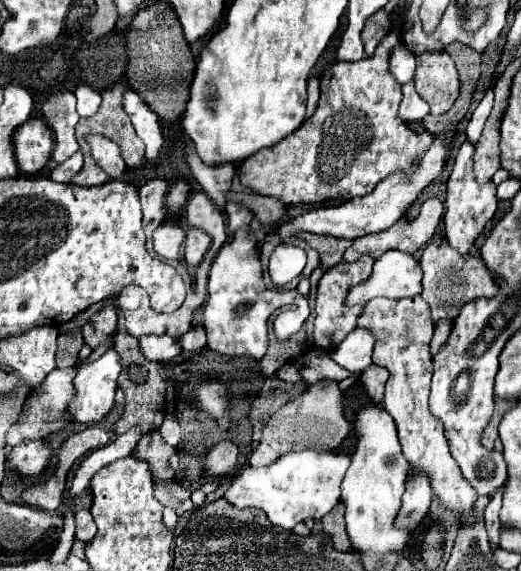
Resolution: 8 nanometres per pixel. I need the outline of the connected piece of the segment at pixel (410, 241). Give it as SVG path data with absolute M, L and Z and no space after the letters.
M431 197L423 203L423 209L417 219L407 221L401 219L397 225L377 233L355 239L355 243L345 251L345 261L353 263L361 255L373 255L379 259L385 251L397 249L403 253L415 253L421 245L425 245L437 231L437 225L443 215L443 203L437 197Z

